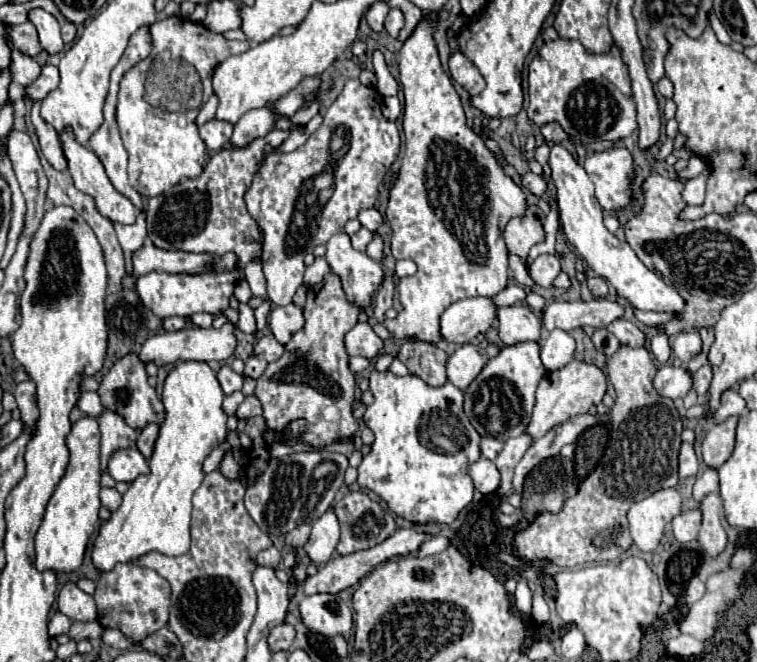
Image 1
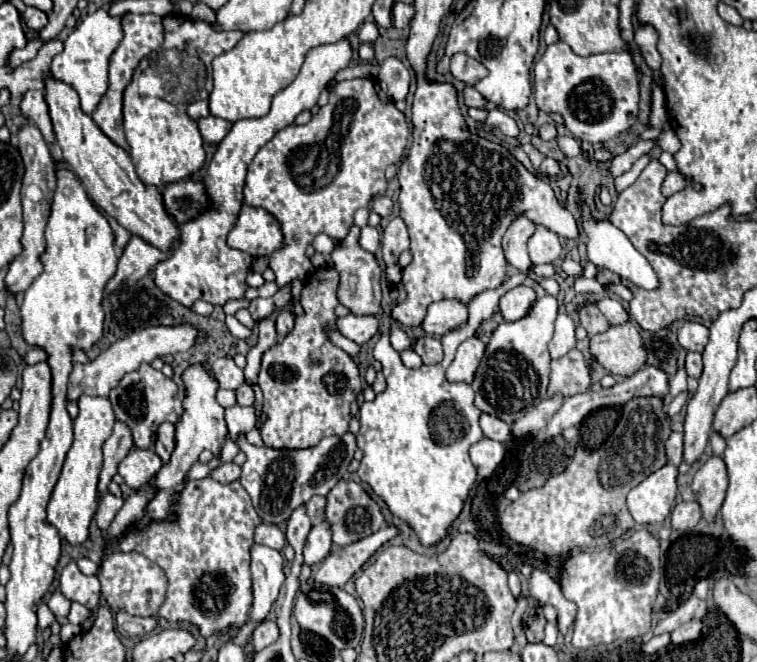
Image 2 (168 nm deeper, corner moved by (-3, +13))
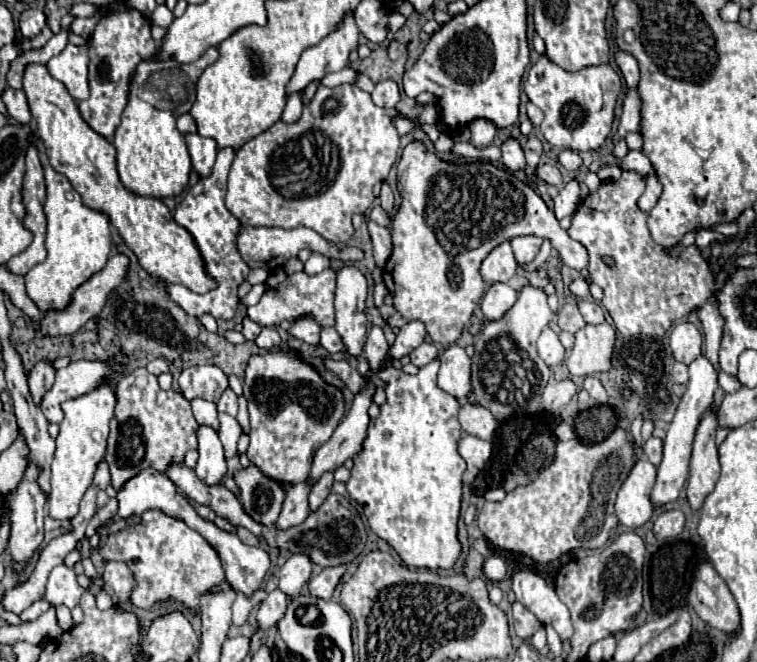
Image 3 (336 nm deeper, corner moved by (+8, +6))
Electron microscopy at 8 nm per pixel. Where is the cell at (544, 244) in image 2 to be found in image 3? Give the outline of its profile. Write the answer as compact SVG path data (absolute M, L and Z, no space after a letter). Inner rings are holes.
M529 235L529 237L513 237L509 243L511 243L511 249L515 253L517 263L523 265L523 263L529 263L529 261L535 259L543 239L535 237L535 235Z

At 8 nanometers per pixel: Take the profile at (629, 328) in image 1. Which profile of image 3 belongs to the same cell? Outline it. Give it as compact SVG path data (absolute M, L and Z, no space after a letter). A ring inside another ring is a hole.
M581 299L579 301L579 311L581 311L581 315L583 315L583 319L587 323L597 325L597 323L603 323L605 321L603 309L601 309L601 305L597 301L585 301L585 299Z

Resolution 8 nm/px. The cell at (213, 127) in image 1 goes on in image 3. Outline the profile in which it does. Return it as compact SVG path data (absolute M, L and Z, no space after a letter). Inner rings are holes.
M197 133L185 135L185 141L187 141L189 155L191 155L193 171L195 171L199 177L207 177L207 175L211 173L211 169L213 169L215 155L217 155L215 141L213 141L213 139L207 139L207 137L201 137L201 135L197 135Z

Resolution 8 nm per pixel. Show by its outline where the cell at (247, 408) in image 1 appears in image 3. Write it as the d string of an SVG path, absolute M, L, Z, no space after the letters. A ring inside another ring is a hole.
M227 387L225 389L225 393L221 395L221 399L219 399L219 403L217 403L217 409L221 411L221 413L229 413L229 415L237 415L237 395L231 391L231 387Z

